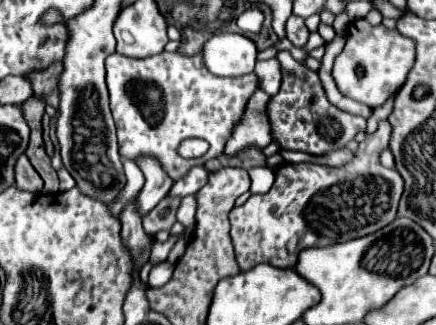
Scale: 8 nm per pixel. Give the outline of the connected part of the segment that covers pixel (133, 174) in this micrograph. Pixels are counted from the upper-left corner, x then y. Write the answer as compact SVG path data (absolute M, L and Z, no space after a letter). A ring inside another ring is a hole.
M124 159L124 173L126 173L126 179L128 179L128 181L126 181L126 187L122 189L118 201L112 203L112 205L108 205L110 211L112 211L112 215L116 215L116 217L120 215L120 209L128 203L128 199L130 199L130 197L136 197L136 195L140 193L142 185L144 185L144 175L142 175L140 167L136 165L136 161Z

